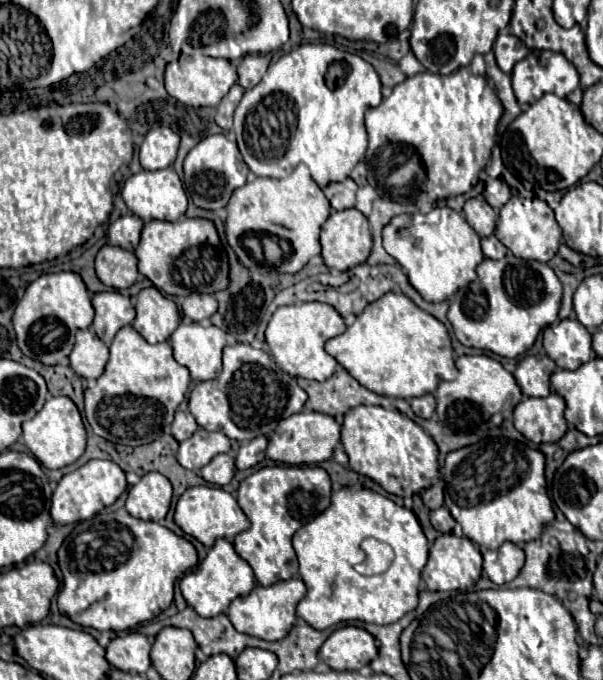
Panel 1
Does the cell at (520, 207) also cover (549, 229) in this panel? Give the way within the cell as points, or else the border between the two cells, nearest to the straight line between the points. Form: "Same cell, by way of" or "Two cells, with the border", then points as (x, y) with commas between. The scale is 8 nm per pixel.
Same cell, by way of (534, 237)

